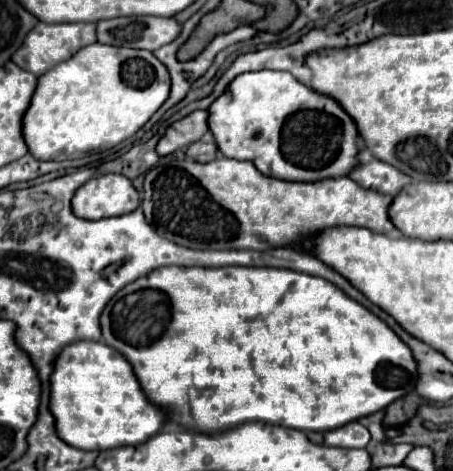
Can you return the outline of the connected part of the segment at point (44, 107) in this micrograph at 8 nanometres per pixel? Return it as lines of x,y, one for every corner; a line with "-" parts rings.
90,44
82,48
68,64
60,64
60,68
52,68
40,78
40,86
36,88
30,108
24,114
22,134
30,148
30,154
36,160
68,160
77,159
82,152
98,149
111,149
122,140
134,136
152,114
166,102
170,94
170,74
168,68
148,50
132,50
132,48
116,48
106,44

